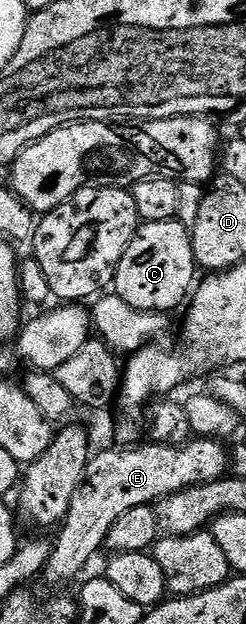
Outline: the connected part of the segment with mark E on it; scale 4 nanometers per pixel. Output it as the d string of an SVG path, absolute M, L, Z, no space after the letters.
M193 438L179 446L144 443L112 446L109 452L97 451L89 460L78 494L74 494L68 517L59 529L60 537L55 537L43 579L52 584L74 579L95 558L96 551L107 545L110 529L126 510L134 510L134 506L152 506L187 488L223 480L230 468L229 449L224 449L216 438Z

